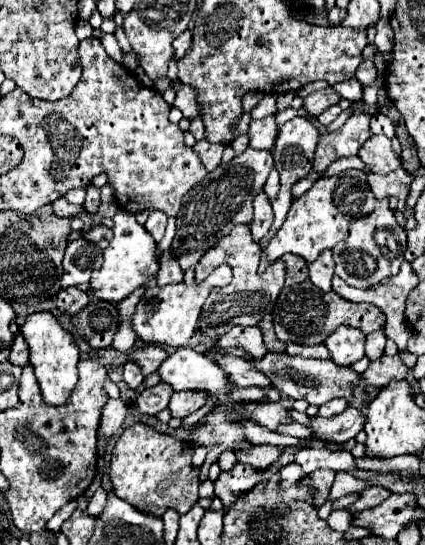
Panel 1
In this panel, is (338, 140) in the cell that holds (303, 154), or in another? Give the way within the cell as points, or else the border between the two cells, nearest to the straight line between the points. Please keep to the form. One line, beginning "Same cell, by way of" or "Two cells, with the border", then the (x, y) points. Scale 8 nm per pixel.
Two cells, with the border (292, 200), (292, 186), (300, 178), (306, 177), (311, 172), (320, 135)

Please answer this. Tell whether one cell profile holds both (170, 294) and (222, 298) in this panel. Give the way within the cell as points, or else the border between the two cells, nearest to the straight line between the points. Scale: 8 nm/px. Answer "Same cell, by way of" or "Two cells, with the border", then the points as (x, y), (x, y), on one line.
Two cells, with the border (197, 330), (201, 309), (203, 308), (203, 305), (205, 303)

